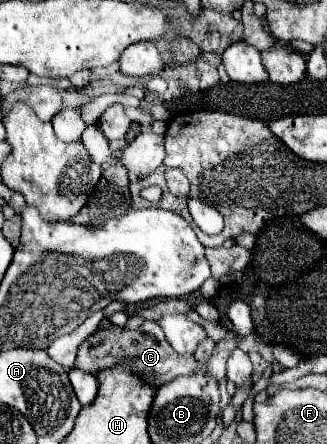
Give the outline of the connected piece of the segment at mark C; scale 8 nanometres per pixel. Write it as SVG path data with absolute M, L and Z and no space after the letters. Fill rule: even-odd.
M146 321L138 329L98 329L92 333L80 347L78 357L74 361L74 369L88 371L90 375L98 375L104 369L112 369L118 363L126 363L134 375L138 375L144 383L158 389L164 383L170 383L176 377L192 375L198 371L198 361L194 355L178 355L172 351L170 343L164 339L164 333L156 321Z

